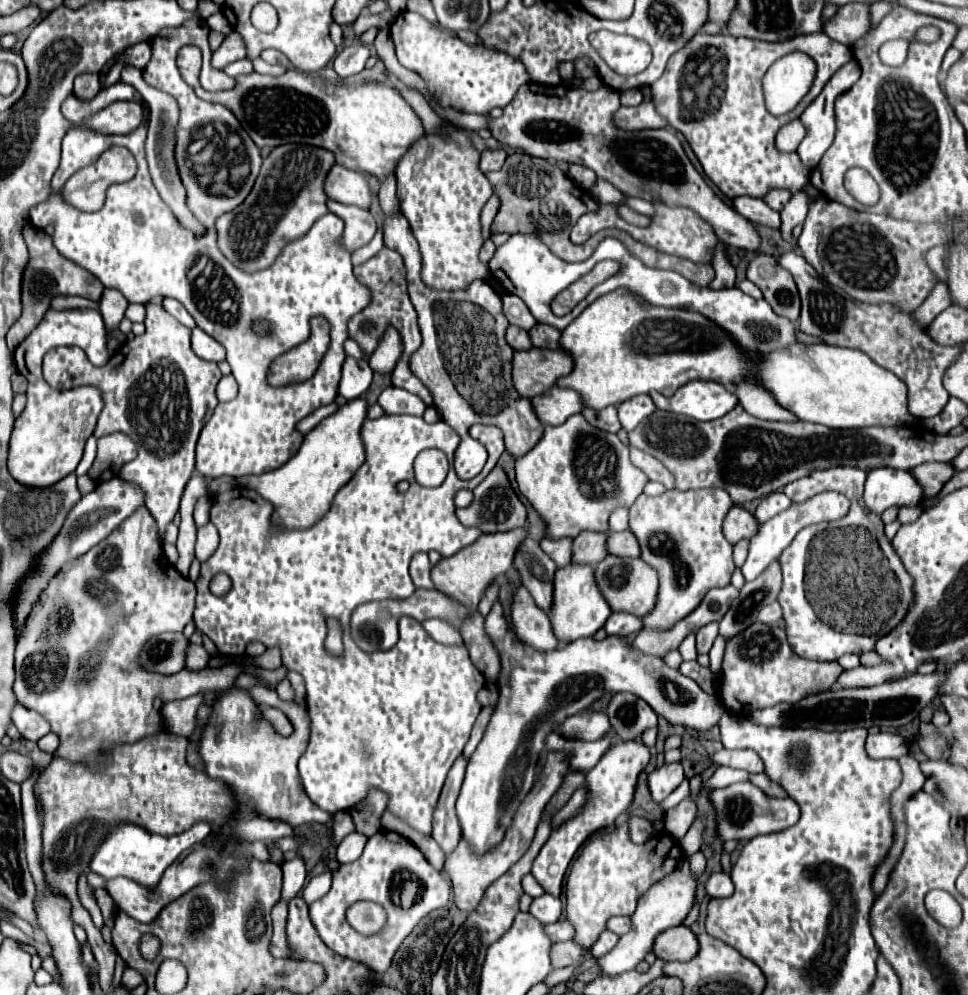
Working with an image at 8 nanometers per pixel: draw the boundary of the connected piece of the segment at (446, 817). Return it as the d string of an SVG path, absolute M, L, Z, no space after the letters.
M463 756L457 758L453 768L449 770L449 776L445 780L443 792L439 796L439 802L437 802L437 808L435 808L435 814L433 814L431 836L441 846L445 856L449 856L461 840L459 838L459 820L457 820L457 814L455 814L455 798L459 796L465 766L467 766L467 760L463 760Z

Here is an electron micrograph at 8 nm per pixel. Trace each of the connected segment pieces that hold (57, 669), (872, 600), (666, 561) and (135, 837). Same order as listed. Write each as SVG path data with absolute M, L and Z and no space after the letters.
M139 506L139 510L87 554L67 562L63 570L59 570L39 600L39 606L31 612L23 628L23 638L17 642L17 676L13 684L17 702L39 712L49 720L51 730L59 734L61 744L55 754L63 754L63 758L95 758L103 746L137 742L139 738L163 730L161 716L155 710L155 698L187 698L199 692L231 688L231 682L243 672L237 664L203 670L183 669L173 676L163 676L145 670L139 662L141 648L149 638L163 632L183 632L185 624L193 620L193 610L195 584L183 578L165 558L161 546L155 542L155 522L151 522L151 514L147 514L145 506Z
M837 466L829 470L815 470L783 488L783 492L793 502L807 502L811 496L821 492L835 490L839 494L849 496L851 508L847 516L833 522L819 522L805 526L799 530L795 540L787 550L783 550L779 564L783 574L783 586L779 592L779 604L783 606L785 632L791 648L811 660L837 660L843 654L861 654L875 650L875 642L895 630L903 618L907 616L913 604L913 578L905 570L901 558L893 550L891 542L883 532L883 520L879 514L871 512L863 502L863 486L865 486L865 470Z
M721 488L709 490L667 490L661 496L645 496L641 494L629 510L629 528L639 538L641 558L647 560L655 570L659 570L659 604L647 618L643 618L645 626L667 628L685 618L691 610L699 606L707 590L727 586L731 582L731 574L735 570L733 562L733 544L723 536L723 520L731 510L733 502L729 494Z
M205 820L195 822L189 830L177 836L153 836L143 826L137 826L133 822L117 822L103 838L99 848L95 850L89 868L91 872L103 876L103 880L111 880L117 876L125 876L129 880L135 880L137 884L153 890L157 888L163 872L179 858L179 854L199 842L203 842L211 834L211 824Z

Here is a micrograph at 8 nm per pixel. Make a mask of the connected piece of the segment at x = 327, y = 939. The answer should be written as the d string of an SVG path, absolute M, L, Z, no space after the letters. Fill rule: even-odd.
M381 832L371 836L369 842L371 844L365 846L365 852L359 860L341 864L339 870L333 872L331 890L309 906L309 916L327 948L343 958L367 962L367 966L371 966L377 974L385 974L391 968L395 952L415 930L415 926L433 910L447 906L451 882L447 876L435 870L407 838L399 834ZM357 900L371 900L387 910L387 926L379 934L363 938L347 924L345 910Z

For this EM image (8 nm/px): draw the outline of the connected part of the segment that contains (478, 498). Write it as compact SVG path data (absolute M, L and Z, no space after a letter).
M495 466L489 476L473 490L475 500L469 508L459 508L457 510L457 518L465 524L465 526L479 526L483 532L505 532L511 528L519 528L525 526L527 522L527 510L523 506L523 502L519 500L519 496L515 494L515 490L511 488L511 482L507 478L507 474L503 472L503 468Z

